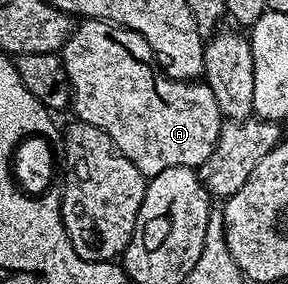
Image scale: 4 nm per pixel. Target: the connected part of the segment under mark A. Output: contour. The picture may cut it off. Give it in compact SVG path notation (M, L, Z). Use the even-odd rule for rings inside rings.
M83 18L82 23L71 30L68 41L62 46L60 58L67 81L70 84L69 106L83 123L92 125L104 133L140 169L140 173L153 177L173 167L195 169L216 149L224 118L213 97L212 89L205 81L168 79L156 66L154 50L140 37L140 33L106 23L103 19Z

